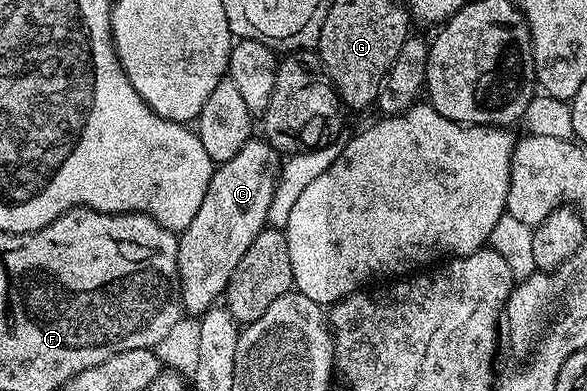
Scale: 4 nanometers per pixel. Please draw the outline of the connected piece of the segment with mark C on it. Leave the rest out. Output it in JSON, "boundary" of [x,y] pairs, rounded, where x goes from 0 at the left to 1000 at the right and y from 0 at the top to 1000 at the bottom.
{"boundary":[[[428,350],[394,402],[394,412],[375,419],[365,435],[359,463],[353,473],[353,504],[346,504],[346,524],[339,524],[339,545],[319,575],[315,591],[307,593],[302,616],[302,685],[308,711],[308,780],[317,798],[322,795],[330,811],[341,808],[356,793],[382,757],[383,731],[414,647],[434,616],[434,606],[451,588],[458,560],[457,537],[462,532],[465,486],[468,471],[468,432],[465,414],[475,407],[474,389],[450,353]]]}

